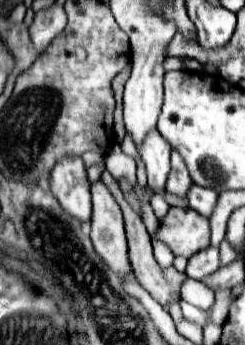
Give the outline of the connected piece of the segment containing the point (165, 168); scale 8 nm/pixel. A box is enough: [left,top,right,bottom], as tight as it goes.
[138,128,170,192]

